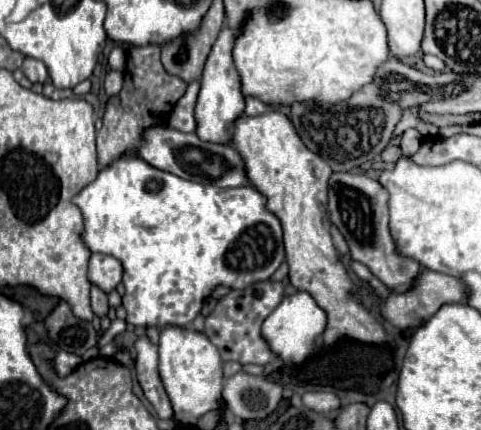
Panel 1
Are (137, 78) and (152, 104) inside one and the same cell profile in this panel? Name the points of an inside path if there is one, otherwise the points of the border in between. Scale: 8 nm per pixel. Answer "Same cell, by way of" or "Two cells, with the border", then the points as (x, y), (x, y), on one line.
Same cell, by way of (150, 88)

